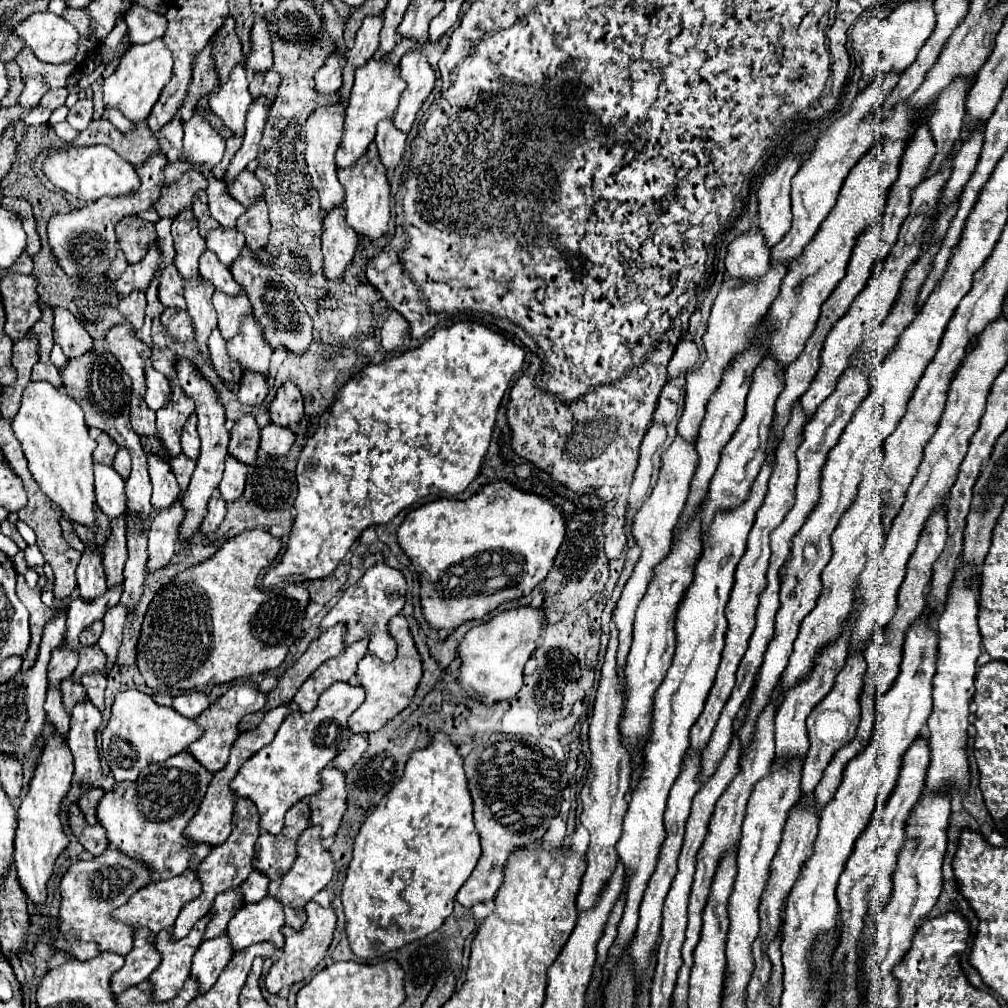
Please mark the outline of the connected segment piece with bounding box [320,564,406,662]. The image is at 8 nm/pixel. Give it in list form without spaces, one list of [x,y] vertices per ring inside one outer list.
[[[376,564],[364,572],[364,576],[348,586],[340,600],[332,606],[332,610],[324,616],[320,630],[328,630],[330,626],[344,622],[346,624],[346,644],[368,638],[368,654],[380,658],[382,662],[392,662],[396,658],[396,646],[390,634],[386,634],[386,626],[392,616],[396,616],[406,600],[406,580],[404,576],[386,564]]]

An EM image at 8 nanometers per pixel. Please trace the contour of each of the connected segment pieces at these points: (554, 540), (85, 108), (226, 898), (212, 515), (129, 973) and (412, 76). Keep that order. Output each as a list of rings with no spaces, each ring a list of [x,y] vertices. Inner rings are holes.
[[[508,482],[486,484],[468,500],[440,498],[406,514],[396,536],[420,576],[420,606],[436,630],[454,630],[468,620],[482,620],[500,604],[528,596],[554,566],[554,554],[564,542],[564,514],[548,498],[522,492]]]
[[[86,98],[86,100],[78,100],[78,102],[70,108],[66,120],[68,120],[68,124],[70,124],[72,128],[84,130],[84,128],[88,126],[88,122],[92,120],[92,100],[88,100],[88,98]]]
[[[228,890],[224,894],[220,894],[216,900],[214,900],[214,906],[212,906],[212,918],[206,926],[206,932],[204,932],[204,940],[210,940],[210,938],[216,938],[218,934],[224,934],[226,930],[226,924],[230,922],[230,918],[238,912],[240,908],[240,892],[238,890]]]
[[[216,492],[216,494],[210,498],[210,502],[208,502],[208,514],[206,514],[206,518],[202,520],[202,524],[200,524],[202,534],[212,534],[212,532],[220,526],[224,514],[226,514],[226,502],[224,502],[224,500],[220,498],[220,494]]]
[[[142,926],[134,928],[134,948],[124,956],[124,966],[110,978],[110,988],[114,994],[148,980],[148,976],[158,968],[158,952],[154,950],[150,938],[150,932],[142,930]]]
[[[406,52],[400,60],[400,74],[406,80],[406,90],[400,96],[398,110],[394,114],[394,124],[398,130],[408,132],[416,112],[420,110],[422,102],[434,88],[434,70],[428,62],[428,58],[420,52]]]

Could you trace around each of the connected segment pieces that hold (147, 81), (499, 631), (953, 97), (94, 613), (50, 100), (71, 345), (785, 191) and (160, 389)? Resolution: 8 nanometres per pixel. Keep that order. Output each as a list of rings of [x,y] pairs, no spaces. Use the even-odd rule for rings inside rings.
[[[160,38],[140,46],[134,44],[122,56],[116,72],[104,80],[104,104],[122,110],[124,116],[132,122],[142,122],[146,114],[150,114],[166,82],[170,82],[170,76],[172,76],[172,54]]]
[[[522,606],[500,612],[492,620],[468,630],[456,652],[460,660],[458,684],[476,692],[476,698],[486,706],[516,696],[522,688],[524,664],[534,652],[536,640],[540,636],[540,616],[540,608],[534,610],[530,606]]]
[[[956,78],[942,94],[938,96],[934,104],[934,114],[928,120],[930,134],[936,144],[936,156],[930,166],[930,174],[938,172],[938,166],[942,160],[952,152],[954,144],[958,142],[960,130],[964,126],[966,116],[966,94],[972,86],[970,78]]]
[[[114,586],[114,588],[106,588],[106,592],[94,600],[82,600],[82,598],[74,598],[68,606],[68,630],[66,630],[66,638],[64,644],[66,646],[74,646],[74,650],[80,646],[78,636],[84,628],[90,626],[90,622],[102,618],[102,614],[120,602],[120,594],[122,594],[122,586]]]
[[[58,88],[58,90],[48,90],[42,98],[40,98],[40,102],[38,102],[38,106],[44,106],[44,108],[50,108],[50,110],[56,110],[58,106],[62,106],[64,102],[66,102],[66,96],[68,96],[68,92],[66,92],[66,88]]]
[[[54,306],[54,342],[60,344],[68,358],[82,356],[86,350],[92,348],[94,340],[86,332],[86,328],[70,314],[64,306]]]
[[[786,154],[774,172],[770,172],[758,190],[758,218],[760,230],[768,246],[776,246],[790,230],[790,180],[798,172],[798,160],[794,154]]]
[[[146,364],[146,394],[144,400],[152,410],[158,410],[168,402],[170,396],[170,380],[158,372],[152,364]]]

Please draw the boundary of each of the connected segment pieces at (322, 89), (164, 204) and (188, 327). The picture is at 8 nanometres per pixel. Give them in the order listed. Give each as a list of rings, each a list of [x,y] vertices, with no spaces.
[[[332,52],[330,58],[326,58],[324,66],[316,72],[314,80],[316,80],[316,90],[320,94],[332,94],[342,86],[342,56],[338,56],[338,52]]]
[[[188,170],[186,174],[182,174],[180,180],[162,188],[162,196],[154,204],[154,210],[160,218],[174,220],[180,210],[192,208],[194,194],[204,188],[206,188],[206,178],[202,178],[202,174],[198,174],[196,170]]]
[[[166,308],[166,310],[162,312],[160,320],[162,320],[164,328],[168,328],[168,330],[172,332],[172,336],[178,338],[178,340],[182,340],[182,342],[188,340],[188,338],[192,336],[192,332],[194,332],[194,328],[192,328],[192,318],[190,318],[190,314],[188,314],[186,310]]]

